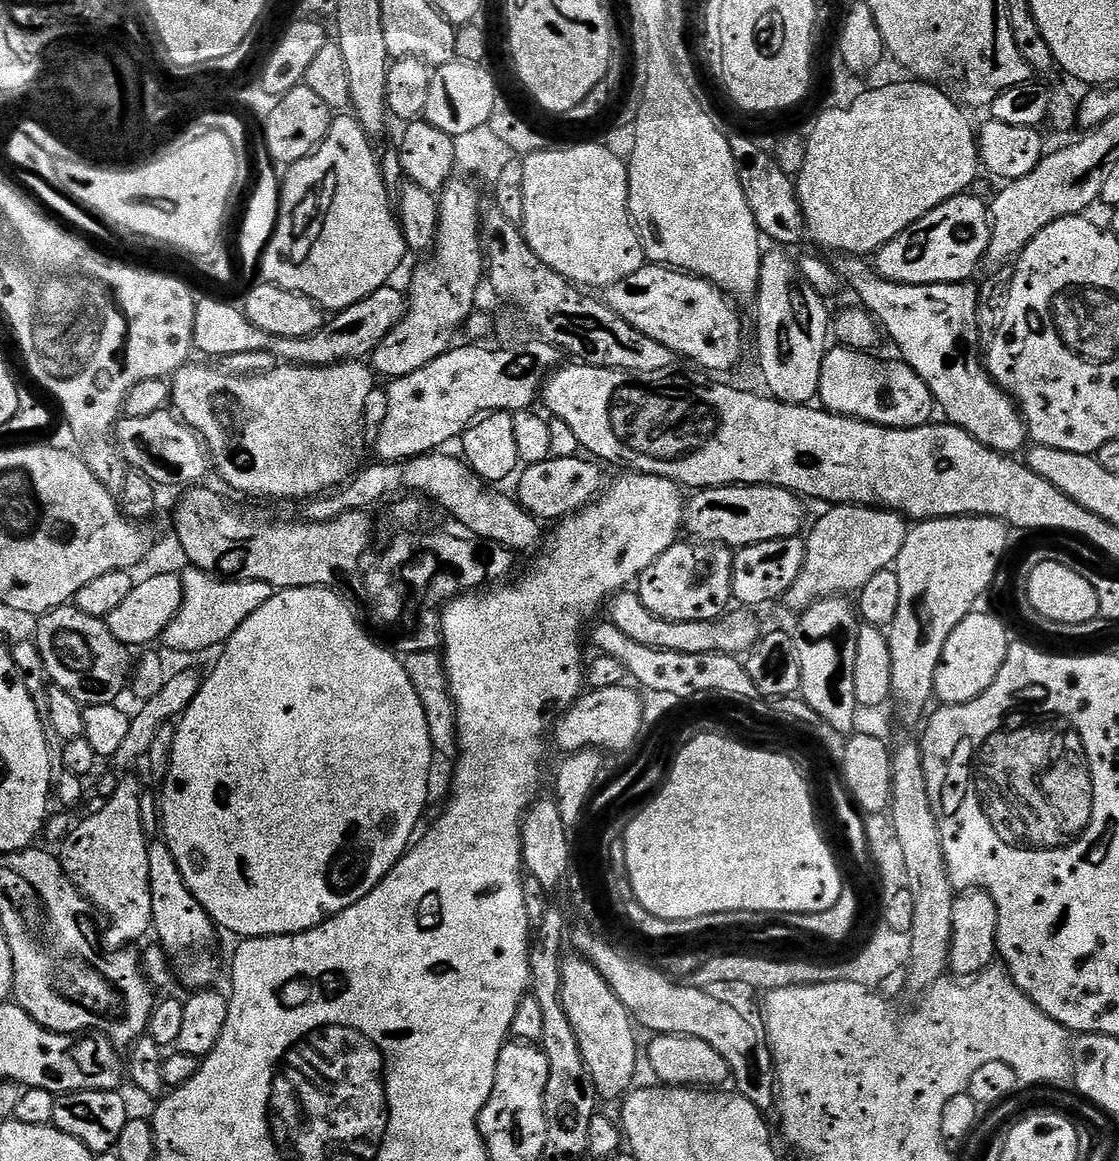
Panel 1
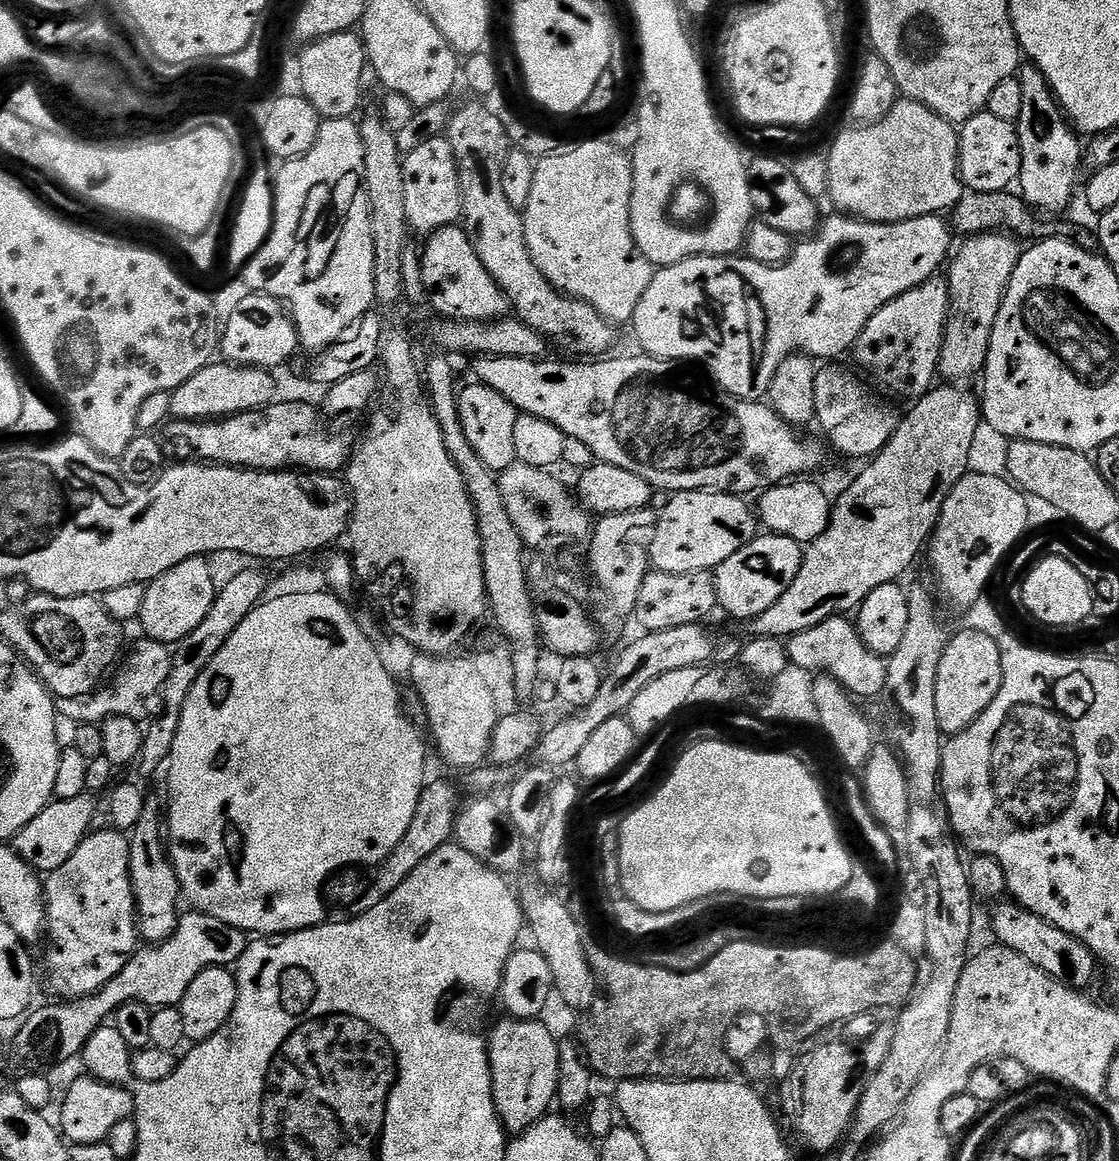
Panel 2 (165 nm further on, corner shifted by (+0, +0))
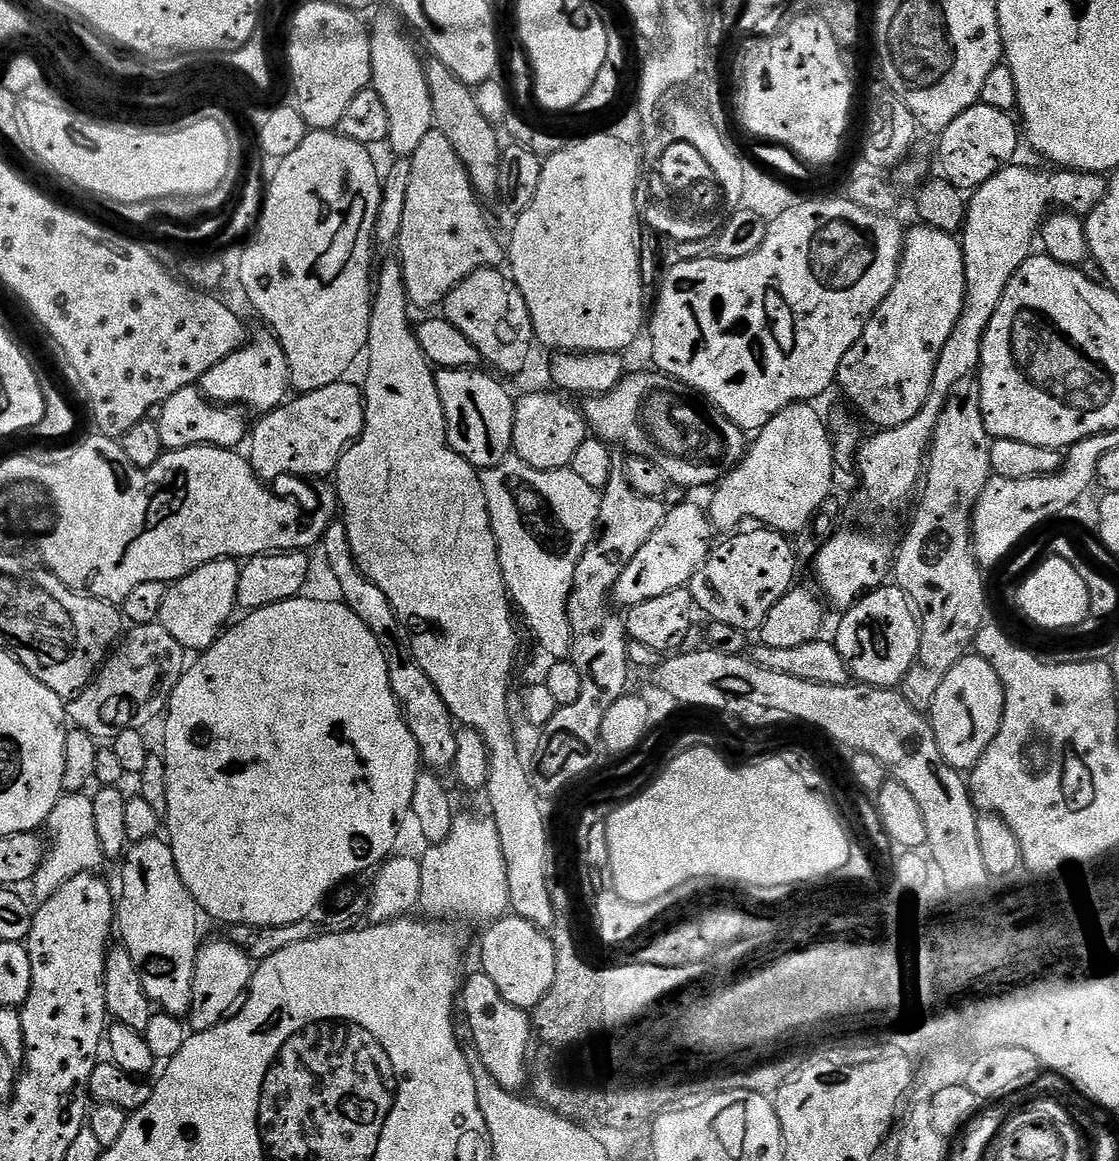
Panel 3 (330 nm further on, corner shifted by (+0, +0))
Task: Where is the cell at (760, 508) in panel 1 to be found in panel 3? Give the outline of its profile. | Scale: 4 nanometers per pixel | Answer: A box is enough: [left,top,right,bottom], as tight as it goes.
[612,502,714,609]

